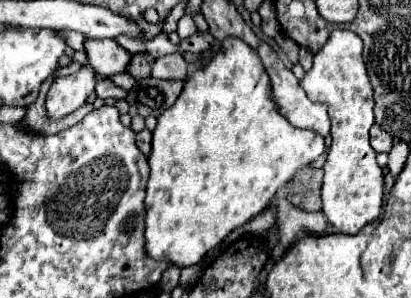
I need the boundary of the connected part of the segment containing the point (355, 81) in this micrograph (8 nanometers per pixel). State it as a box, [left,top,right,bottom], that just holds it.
[300,30,382,234]

